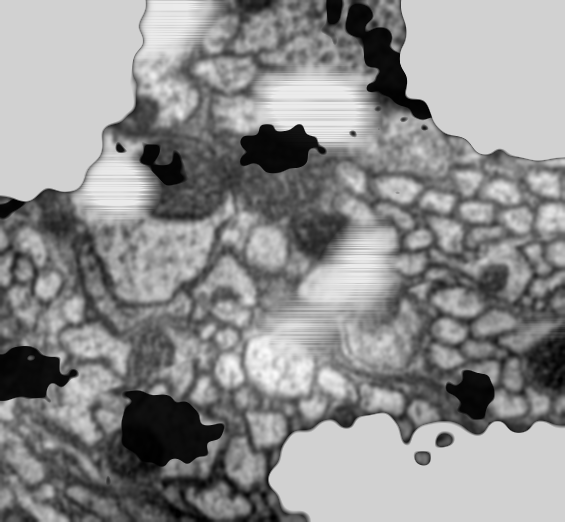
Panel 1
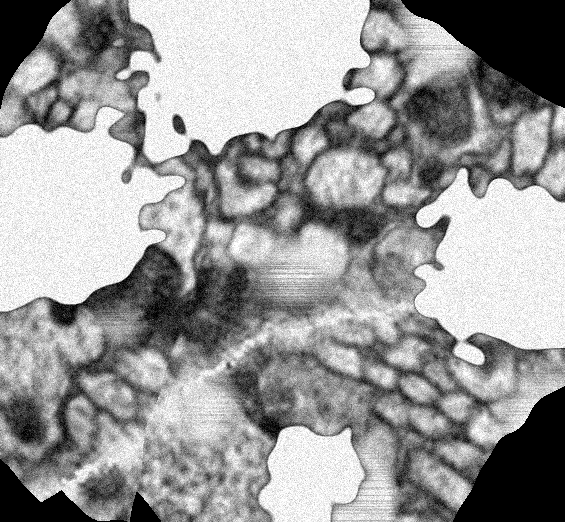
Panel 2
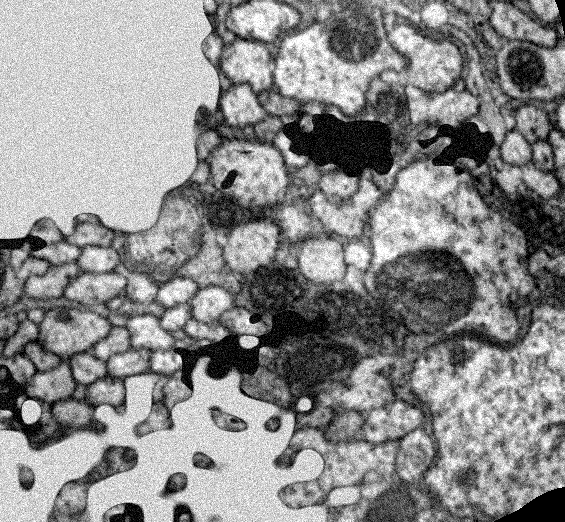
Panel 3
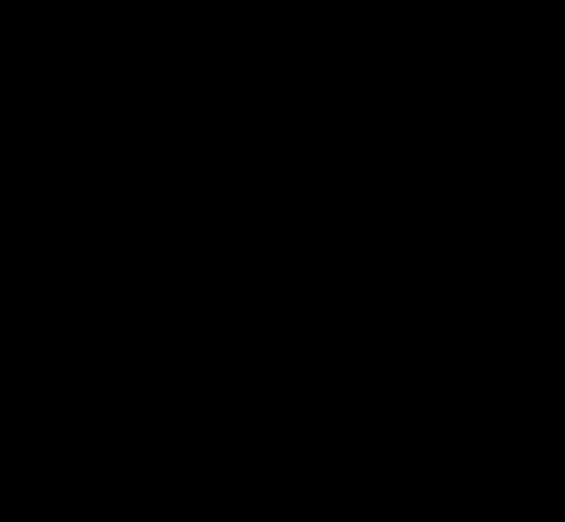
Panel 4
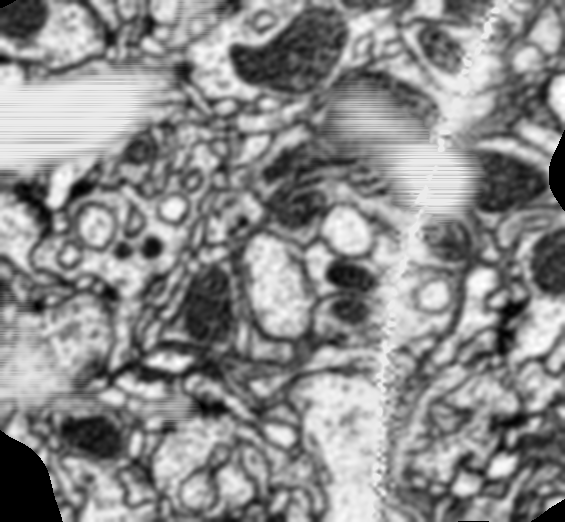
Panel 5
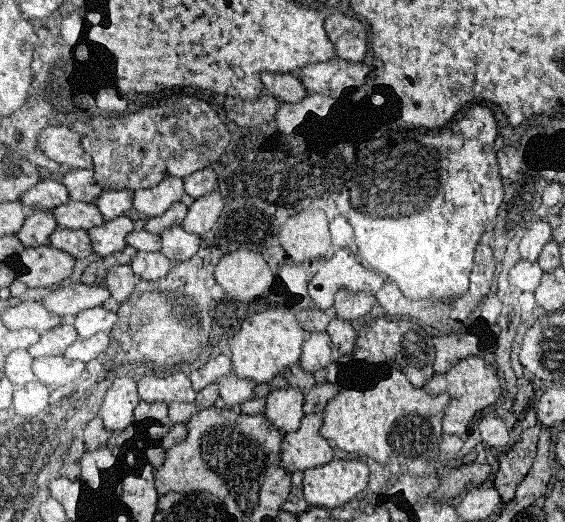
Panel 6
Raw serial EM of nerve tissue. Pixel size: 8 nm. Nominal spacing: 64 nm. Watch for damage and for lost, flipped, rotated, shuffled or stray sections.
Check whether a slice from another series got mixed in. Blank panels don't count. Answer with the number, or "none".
5

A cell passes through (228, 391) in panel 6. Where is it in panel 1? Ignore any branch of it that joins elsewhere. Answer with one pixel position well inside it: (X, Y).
(311, 410)

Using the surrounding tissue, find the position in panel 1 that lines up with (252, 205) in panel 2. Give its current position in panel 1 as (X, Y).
(245, 277)

